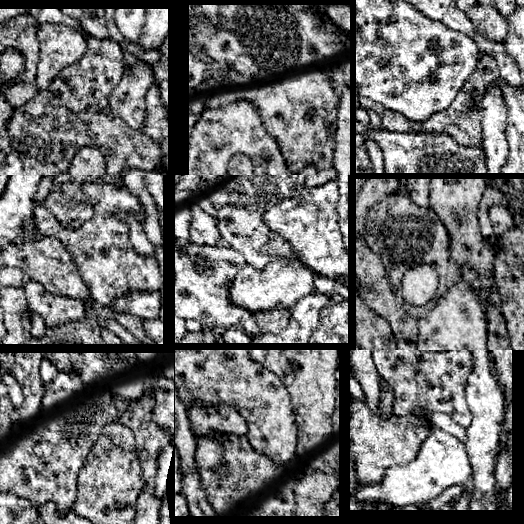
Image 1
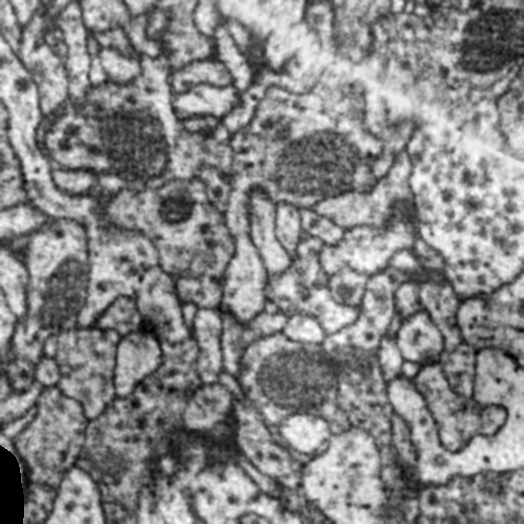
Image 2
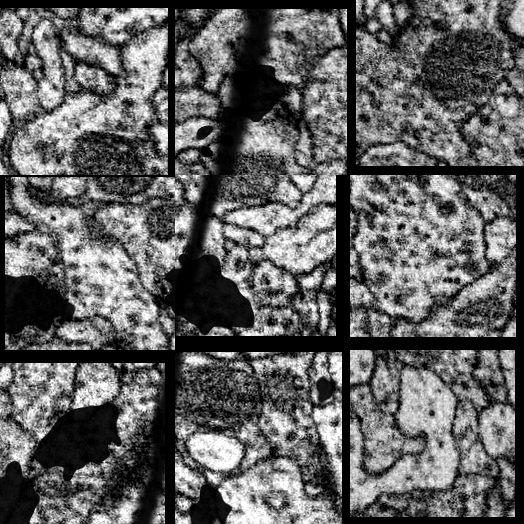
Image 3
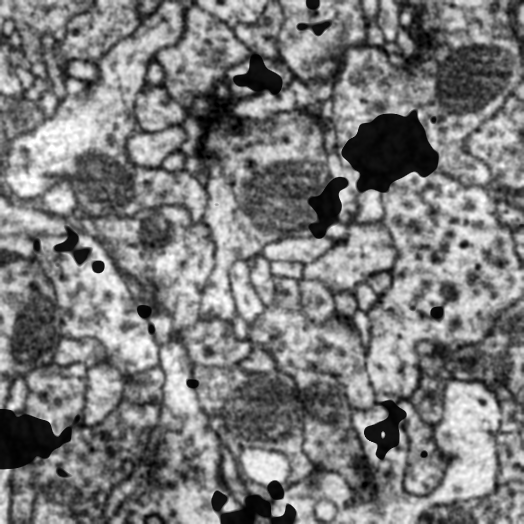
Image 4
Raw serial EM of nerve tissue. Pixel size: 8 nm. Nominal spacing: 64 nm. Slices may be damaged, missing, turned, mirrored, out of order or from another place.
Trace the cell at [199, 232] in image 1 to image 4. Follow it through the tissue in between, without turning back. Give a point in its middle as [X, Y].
[261, 273]

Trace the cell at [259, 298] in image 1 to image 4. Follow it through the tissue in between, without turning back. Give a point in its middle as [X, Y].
[370, 251]

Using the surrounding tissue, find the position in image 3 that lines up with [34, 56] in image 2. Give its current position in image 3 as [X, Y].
[7, 71]

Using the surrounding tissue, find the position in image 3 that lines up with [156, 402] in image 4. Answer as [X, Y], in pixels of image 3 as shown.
[149, 400]

